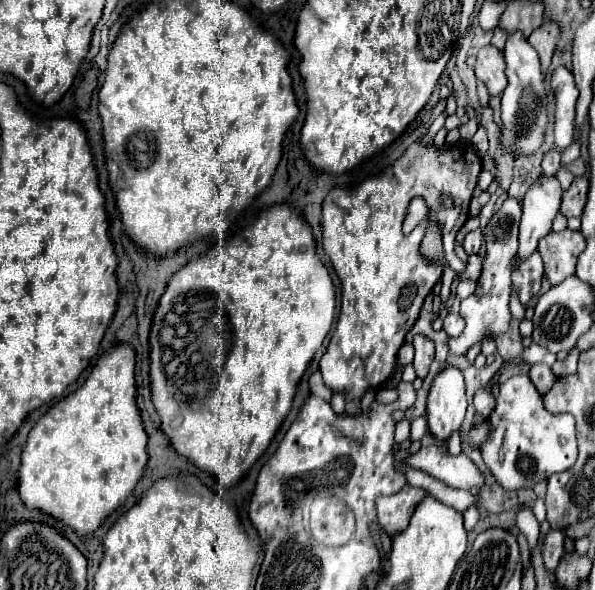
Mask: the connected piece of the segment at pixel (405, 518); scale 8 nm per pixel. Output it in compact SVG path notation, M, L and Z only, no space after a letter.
M405 485L399 493L395 495L387 495L387 497L379 497L377 499L377 521L381 525L381 529L393 537L397 535L401 529L405 529L405 525L409 525L409 519L417 507L417 503L423 497L423 489Z

